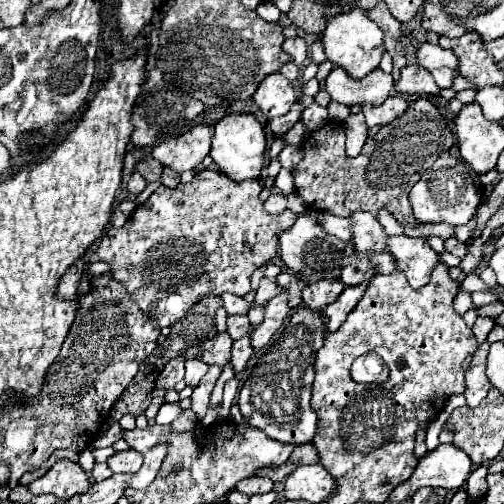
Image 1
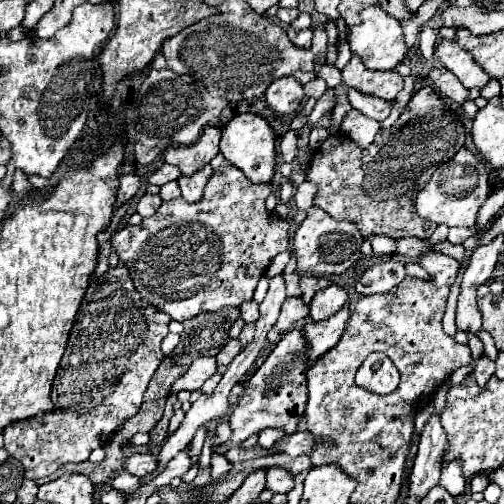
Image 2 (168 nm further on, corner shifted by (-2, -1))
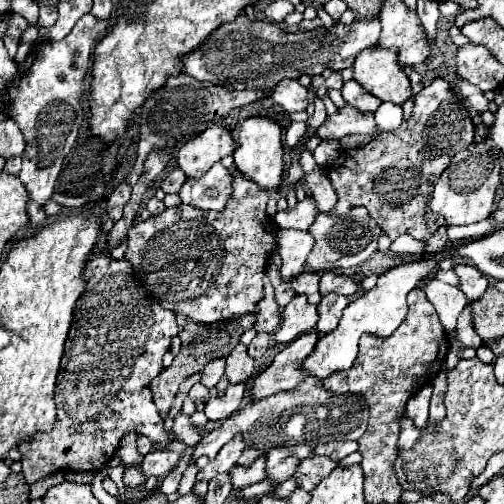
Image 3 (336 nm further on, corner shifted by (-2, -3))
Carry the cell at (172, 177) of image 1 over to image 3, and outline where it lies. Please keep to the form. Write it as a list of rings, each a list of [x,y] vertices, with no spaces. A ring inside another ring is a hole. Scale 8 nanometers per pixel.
[[[217,162],[201,178],[187,178],[179,196],[185,204],[197,206],[201,210],[221,210],[229,198],[229,180],[231,174]]]

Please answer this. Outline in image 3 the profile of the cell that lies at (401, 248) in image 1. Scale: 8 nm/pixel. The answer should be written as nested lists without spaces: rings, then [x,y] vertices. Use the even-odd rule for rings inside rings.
[[[457,264],[453,270],[455,270],[457,278],[459,278],[459,290],[461,290],[471,302],[483,296],[483,292],[487,290],[489,280],[487,280],[475,266]]]

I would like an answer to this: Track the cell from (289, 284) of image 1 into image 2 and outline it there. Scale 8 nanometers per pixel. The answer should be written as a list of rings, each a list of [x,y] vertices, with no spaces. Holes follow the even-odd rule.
[[[303,276],[303,278],[301,278],[301,290],[303,290],[301,300],[303,300],[305,304],[309,304],[309,302],[311,302],[311,298],[313,298],[319,290],[323,290],[323,288],[327,288],[327,286],[331,286],[331,284],[333,284],[333,282],[331,282],[329,278]]]

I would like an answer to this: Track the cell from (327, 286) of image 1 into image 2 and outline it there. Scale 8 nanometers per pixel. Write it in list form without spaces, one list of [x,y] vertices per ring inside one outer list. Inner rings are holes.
[[[327,286],[325,290],[319,290],[309,308],[311,308],[311,320],[313,322],[321,322],[331,318],[333,314],[337,314],[337,310],[341,310],[347,302],[347,292],[341,286]]]

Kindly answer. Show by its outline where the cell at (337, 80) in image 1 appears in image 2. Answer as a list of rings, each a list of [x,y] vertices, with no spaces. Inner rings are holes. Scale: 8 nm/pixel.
[[[357,56],[351,58],[351,62],[345,66],[341,74],[343,74],[345,86],[361,90],[365,94],[379,96],[383,100],[395,100],[395,96],[403,88],[403,78],[395,70],[389,70],[389,72],[369,70]]]

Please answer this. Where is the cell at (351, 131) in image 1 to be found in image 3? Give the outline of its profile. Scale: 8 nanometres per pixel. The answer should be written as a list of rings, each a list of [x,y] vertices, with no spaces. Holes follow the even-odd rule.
[[[345,106],[325,120],[325,124],[317,130],[317,136],[321,136],[323,140],[339,140],[349,134],[373,134],[375,130],[377,126],[373,114],[363,114],[353,106]]]

